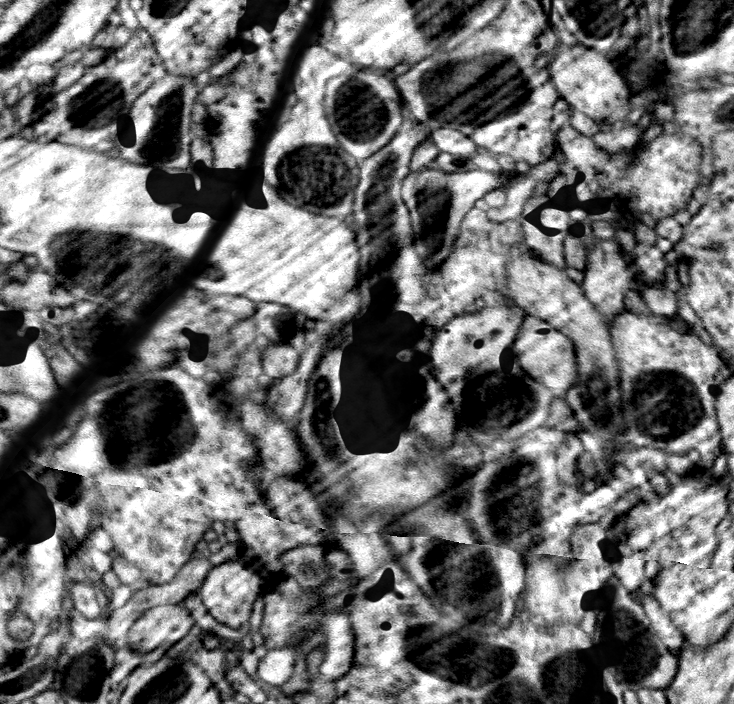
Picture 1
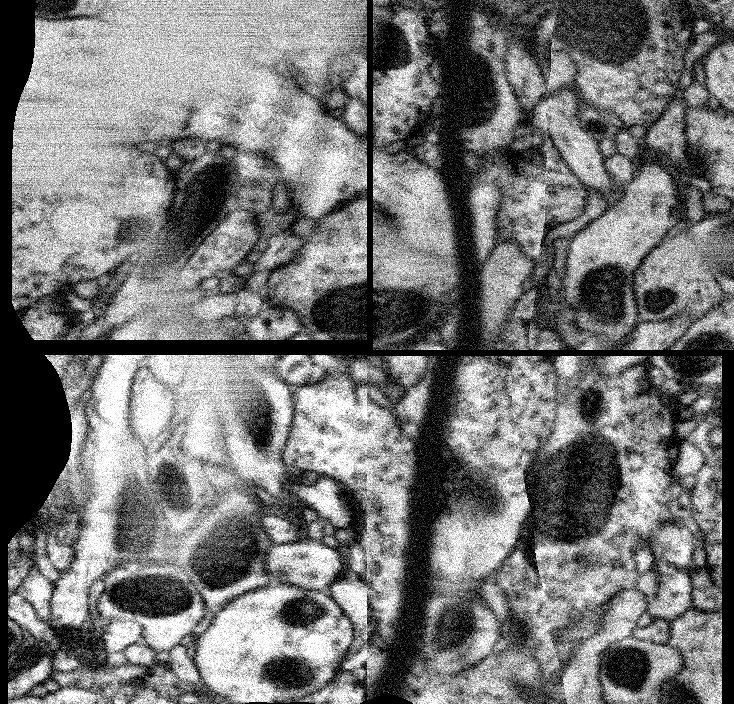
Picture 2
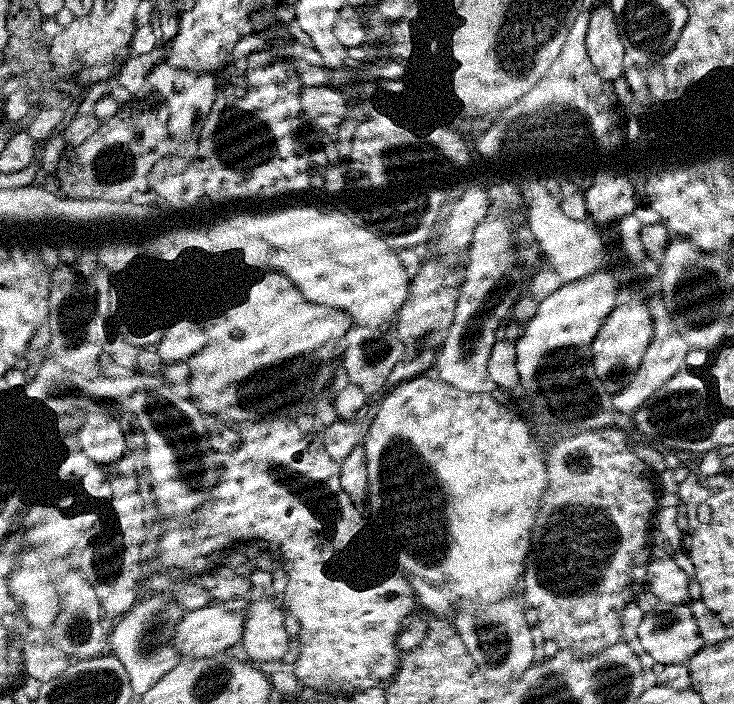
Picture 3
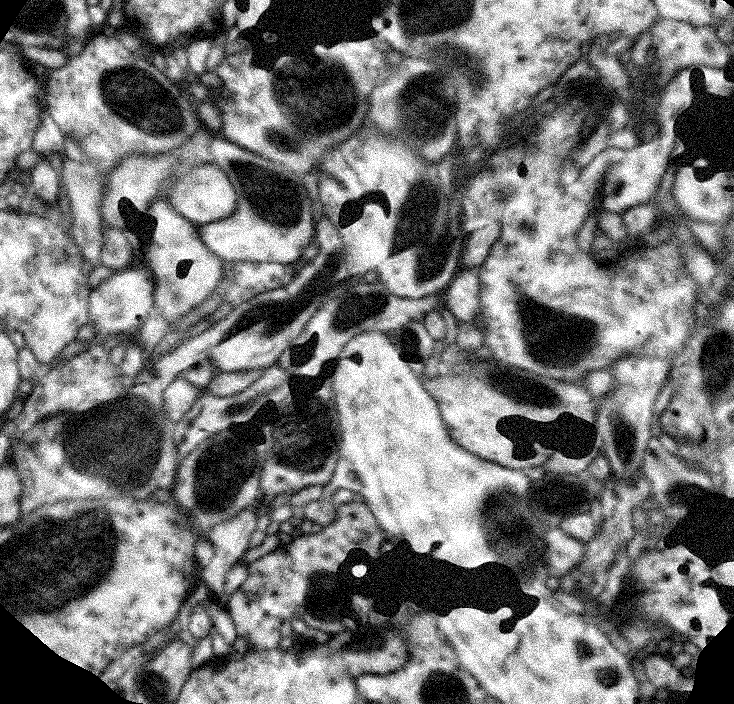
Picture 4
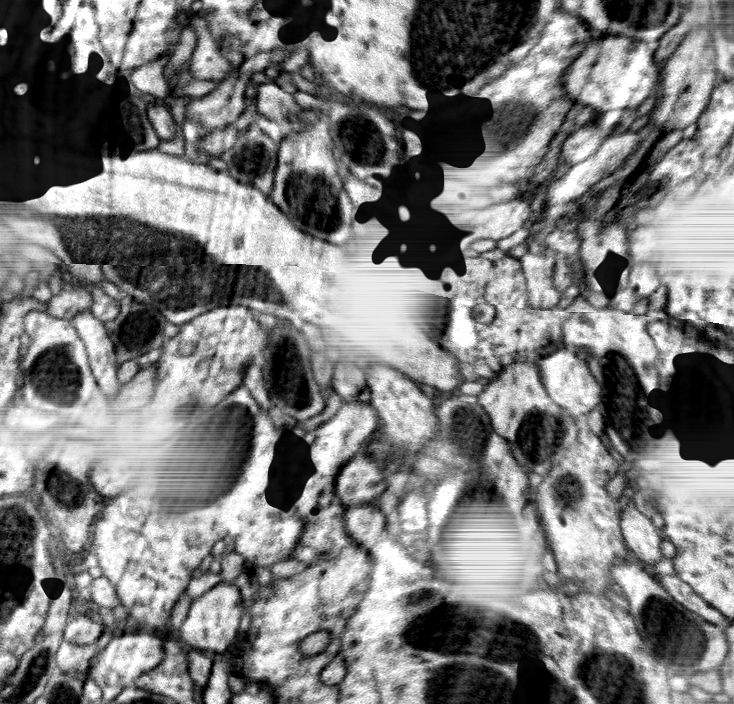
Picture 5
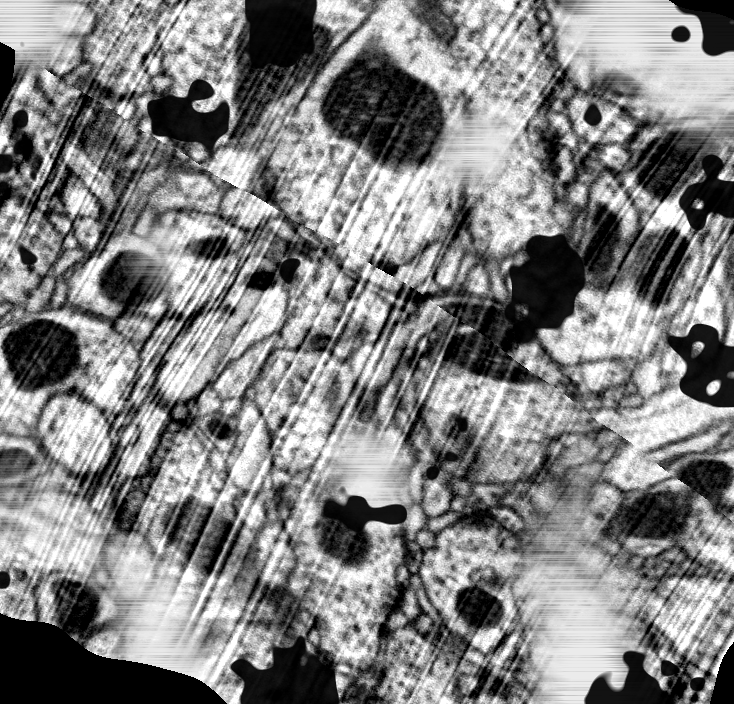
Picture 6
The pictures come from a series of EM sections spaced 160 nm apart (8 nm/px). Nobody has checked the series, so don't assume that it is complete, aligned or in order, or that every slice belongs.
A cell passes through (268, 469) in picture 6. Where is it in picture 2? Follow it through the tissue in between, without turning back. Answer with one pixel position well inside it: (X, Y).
(574, 144)

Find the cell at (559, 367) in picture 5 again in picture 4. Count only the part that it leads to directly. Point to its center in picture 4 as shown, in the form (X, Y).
(202, 197)

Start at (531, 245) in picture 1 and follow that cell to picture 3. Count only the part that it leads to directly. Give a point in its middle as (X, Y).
(612, 193)

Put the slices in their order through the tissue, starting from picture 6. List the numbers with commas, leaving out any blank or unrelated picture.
6, 2, 3, 4, 1, 5

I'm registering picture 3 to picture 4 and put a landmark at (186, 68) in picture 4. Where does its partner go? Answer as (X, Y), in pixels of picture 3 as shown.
(673, 474)

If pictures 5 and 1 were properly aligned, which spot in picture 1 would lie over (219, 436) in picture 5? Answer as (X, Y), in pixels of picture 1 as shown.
(144, 402)

